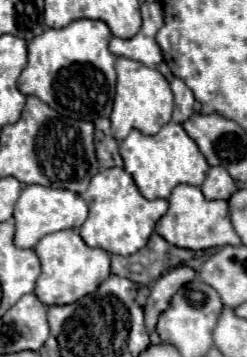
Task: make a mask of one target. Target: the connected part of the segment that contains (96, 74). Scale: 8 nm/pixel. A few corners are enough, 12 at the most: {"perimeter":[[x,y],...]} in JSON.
{"perimeter":[[78,19],[28,43],[18,89],[64,117],[110,117],[110,27]]}

